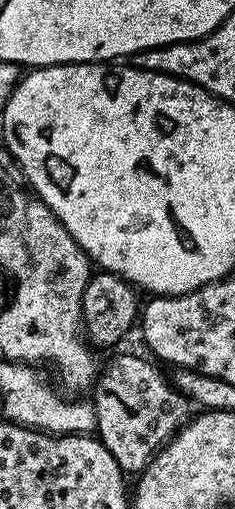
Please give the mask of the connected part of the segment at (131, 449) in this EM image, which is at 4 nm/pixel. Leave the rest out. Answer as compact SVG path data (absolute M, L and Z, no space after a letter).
M124 352L99 369L94 385L98 439L126 474L143 472L153 456L188 423L194 412L188 397L155 368L157 365L151 359L148 360Z

